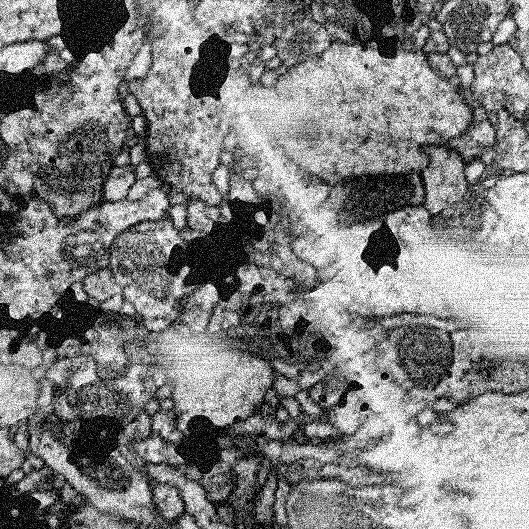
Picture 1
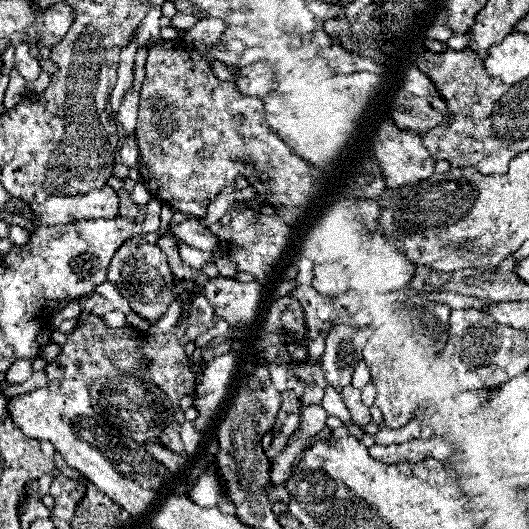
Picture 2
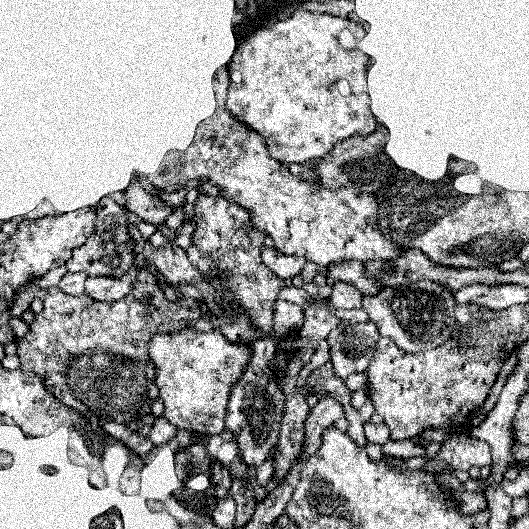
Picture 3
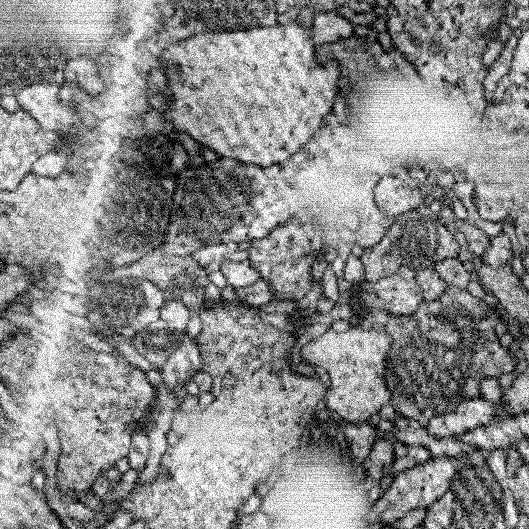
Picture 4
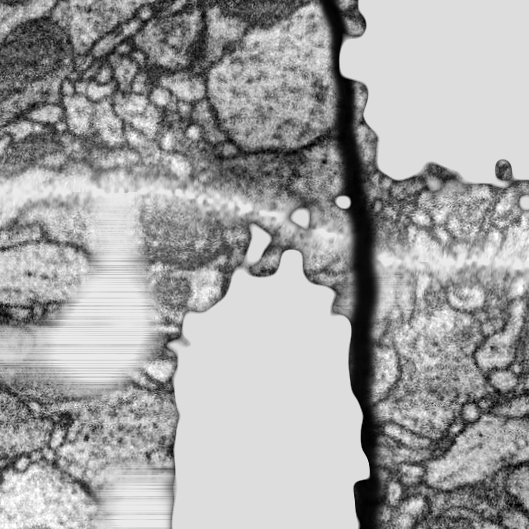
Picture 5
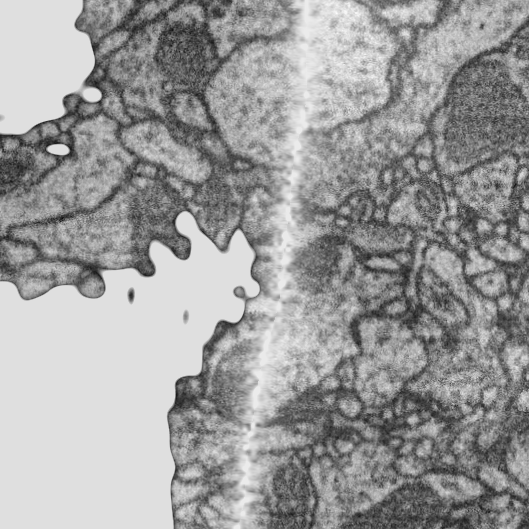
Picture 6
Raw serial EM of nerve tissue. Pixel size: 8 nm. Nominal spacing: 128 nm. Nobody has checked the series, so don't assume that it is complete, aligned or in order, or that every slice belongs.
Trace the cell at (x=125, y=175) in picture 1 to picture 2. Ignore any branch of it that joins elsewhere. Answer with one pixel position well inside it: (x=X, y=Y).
(x=105, y=203)

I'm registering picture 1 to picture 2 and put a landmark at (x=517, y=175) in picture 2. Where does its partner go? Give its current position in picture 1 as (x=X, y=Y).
(x=513, y=189)

